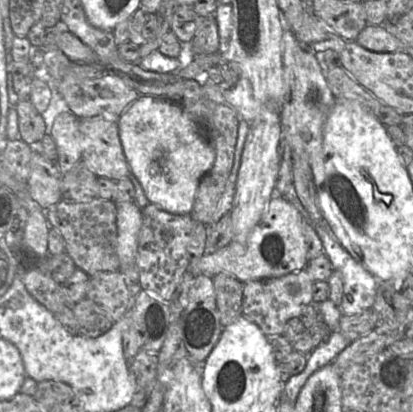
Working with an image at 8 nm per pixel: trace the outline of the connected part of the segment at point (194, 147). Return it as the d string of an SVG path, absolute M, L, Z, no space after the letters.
M140 95L137 100L135 100L119 117L118 117L118 127L119 127L119 137L123 152L129 169L132 174L140 182L144 193L150 203L156 204L162 209L172 214L191 214L193 209L193 204L195 200L195 195L198 189L200 180L207 174L213 167L215 161L215 149L214 145L210 139L210 136L202 122L200 122L196 117L191 115L180 103L172 100L168 100L167 97L159 96L148 96Z

